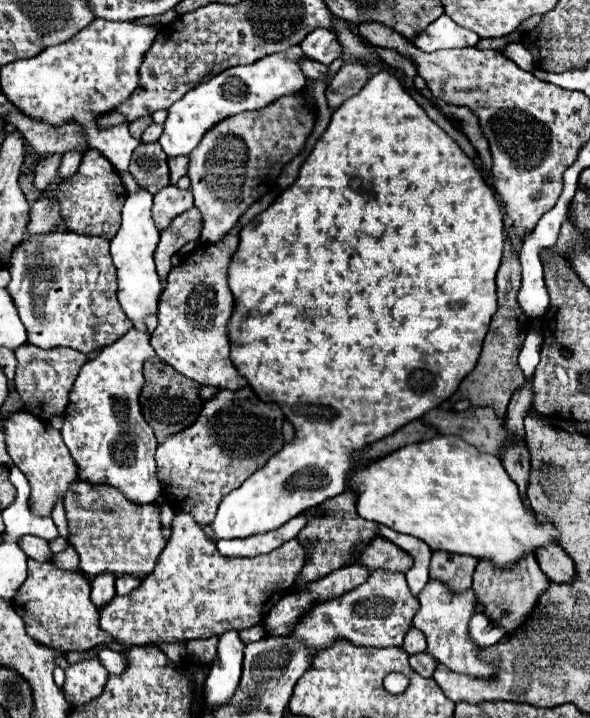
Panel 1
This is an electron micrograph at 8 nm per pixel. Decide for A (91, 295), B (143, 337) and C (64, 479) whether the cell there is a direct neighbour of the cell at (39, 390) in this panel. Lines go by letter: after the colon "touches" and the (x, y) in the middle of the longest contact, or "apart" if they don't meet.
A: touches (56, 347)
B: touches (72, 386)
C: touches (36, 415)

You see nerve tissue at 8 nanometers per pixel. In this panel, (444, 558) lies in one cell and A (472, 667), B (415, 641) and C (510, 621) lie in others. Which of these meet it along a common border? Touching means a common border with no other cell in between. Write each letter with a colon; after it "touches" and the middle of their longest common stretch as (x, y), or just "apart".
A: touches (447, 585)
B: apart
C: touches (473, 574)

